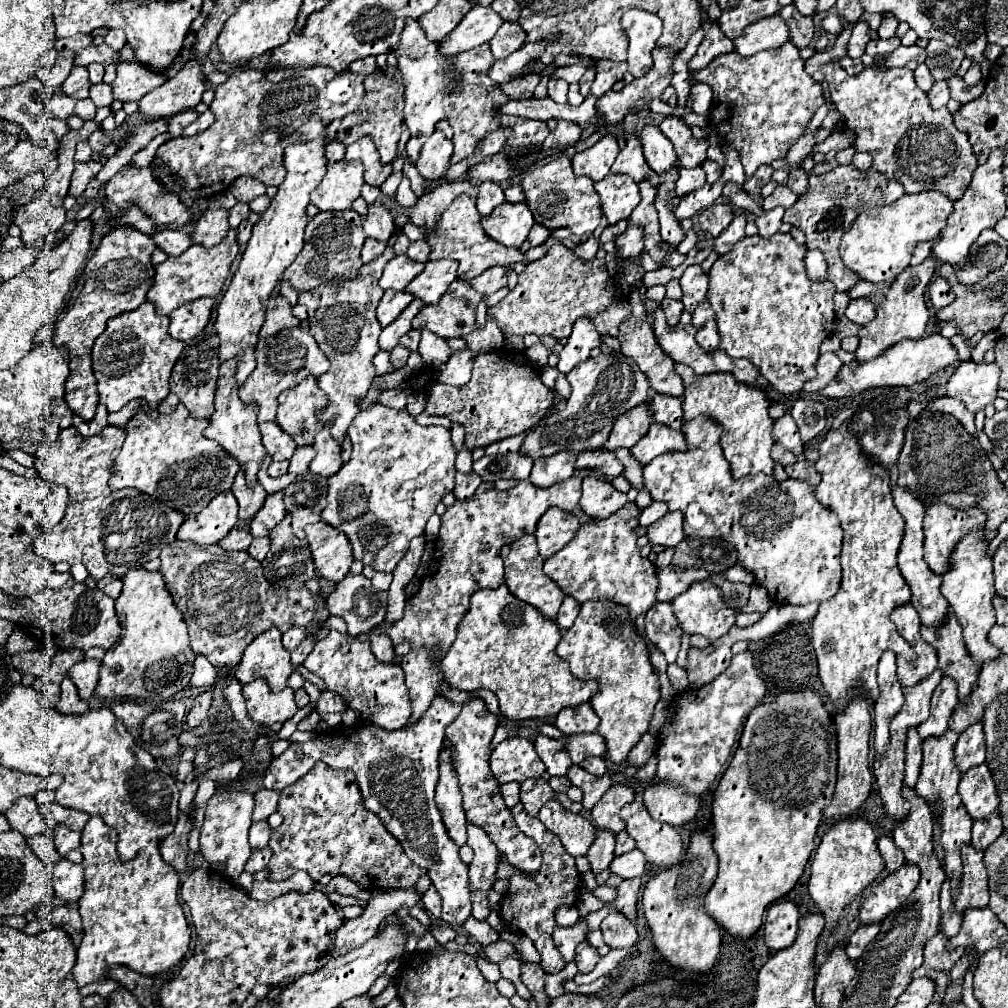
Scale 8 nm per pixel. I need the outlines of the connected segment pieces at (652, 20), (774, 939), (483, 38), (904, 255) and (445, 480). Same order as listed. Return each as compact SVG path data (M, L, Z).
M631 8L623 14L621 26L629 40L629 50L627 50L629 72L635 78L641 78L653 66L651 50L655 48L657 38L661 36L661 18L641 8Z
M775 902L767 908L765 914L765 944L777 952L783 948L789 948L795 938L797 938L797 930L799 930L799 908L791 902Z
M473 6L463 16L459 26L439 42L441 44L439 50L443 56L453 56L453 54L477 48L477 46L489 42L501 24L503 24L501 16L497 12L493 12L491 6L487 6L487 8Z
M927 190L919 194L905 194L891 204L883 204L861 212L853 222L853 228L845 232L839 254L847 268L869 282L893 282L911 260L913 248L923 240L935 240L947 224L953 202L939 190Z
M371 404L369 408L357 412L347 436L353 442L353 452L349 462L345 462L337 474L329 476L327 508L323 510L321 520L347 534L355 560L373 566L377 572L393 572L405 556L409 540L423 534L435 506L447 492L453 490L457 472L453 462L457 450L451 444L451 432L441 426L419 426L407 410Z

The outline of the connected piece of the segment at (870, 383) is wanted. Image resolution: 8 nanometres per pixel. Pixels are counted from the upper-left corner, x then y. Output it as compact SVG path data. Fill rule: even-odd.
M931 334L925 340L901 340L897 344L893 344L891 348L887 348L885 354L869 360L863 366L857 366L855 360L849 364L843 364L841 372L835 376L835 380L825 388L825 392L821 396L827 398L847 398L847 396L855 396L863 390L869 388L879 388L879 386L911 386L915 382L923 382L927 380L931 374L957 364L957 350L951 344L951 340L943 338L941 334Z

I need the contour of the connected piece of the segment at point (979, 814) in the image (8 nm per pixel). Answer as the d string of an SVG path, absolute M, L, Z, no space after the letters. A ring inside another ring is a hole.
M985 764L973 766L961 776L959 796L971 820L983 820L997 808L995 784Z

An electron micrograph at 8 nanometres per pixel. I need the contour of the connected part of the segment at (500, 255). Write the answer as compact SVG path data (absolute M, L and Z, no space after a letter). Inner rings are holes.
M465 194L457 196L451 206L441 212L441 216L437 218L437 224L433 228L433 232L427 234L427 244L431 246L431 254L429 260L439 260L439 258L453 258L459 262L459 278L461 280L471 280L475 276L479 276L485 268L491 266L509 266L515 262L523 262L527 264L523 252L519 252L517 248L507 248L503 244L497 244L493 238L485 236L483 228L481 228L481 216L475 208L475 198L469 198Z

